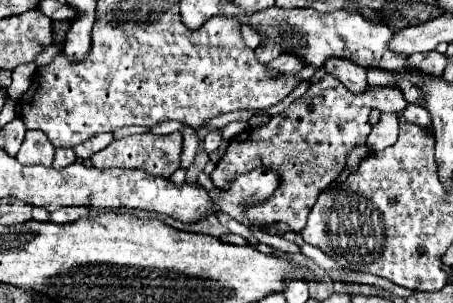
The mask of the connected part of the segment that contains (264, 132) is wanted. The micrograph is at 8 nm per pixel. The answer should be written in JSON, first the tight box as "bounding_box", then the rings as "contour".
{"bounding_box":[211,75,407,233],"contour":[[[325,75],[321,81],[313,83],[307,93],[303,97],[299,97],[297,101],[293,101],[283,113],[279,115],[273,115],[269,123],[265,125],[259,125],[259,127],[249,127],[247,131],[239,133],[237,137],[231,139],[223,159],[217,163],[217,167],[213,169],[211,173],[211,181],[219,187],[219,189],[225,189],[227,183],[235,177],[235,175],[241,175],[241,173],[247,173],[247,171],[253,171],[257,167],[269,167],[273,171],[279,171],[281,175],[281,187],[277,189],[275,197],[271,201],[267,201],[265,205],[253,205],[249,207],[249,219],[251,221],[257,221],[257,223],[287,223],[295,233],[299,233],[303,229],[303,225],[307,223],[307,217],[309,217],[309,211],[311,207],[315,205],[319,193],[331,183],[335,181],[341,171],[345,169],[345,161],[347,161],[347,155],[359,147],[359,145],[365,145],[369,133],[371,133],[371,123],[369,123],[369,113],[373,109],[381,111],[381,113],[397,113],[401,109],[407,107],[407,101],[403,99],[403,93],[399,89],[393,89],[393,87],[369,87],[369,91],[365,91],[363,95],[355,95],[351,93],[349,89],[345,89],[345,85],[335,79],[333,75]]]}

